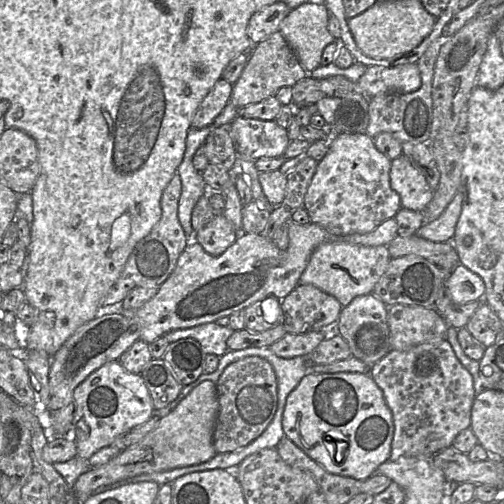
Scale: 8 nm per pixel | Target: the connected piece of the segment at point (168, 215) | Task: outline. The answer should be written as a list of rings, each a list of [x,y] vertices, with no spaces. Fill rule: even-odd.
[[[176,172],[162,193],[160,220],[150,233],[136,244],[118,280],[100,300],[101,307],[122,303],[127,294],[136,287],[160,287],[174,271],[180,255],[188,245],[188,238],[178,218],[181,192],[182,181],[180,175]]]

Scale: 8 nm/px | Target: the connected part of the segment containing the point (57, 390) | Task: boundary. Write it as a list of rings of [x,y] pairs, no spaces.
[[[121,313],[106,314],[80,326],[52,356],[49,370],[50,400],[46,407],[52,427],[59,437],[75,441],[73,392],[91,373],[104,364],[116,361],[132,344],[140,339],[140,327],[136,320]]]

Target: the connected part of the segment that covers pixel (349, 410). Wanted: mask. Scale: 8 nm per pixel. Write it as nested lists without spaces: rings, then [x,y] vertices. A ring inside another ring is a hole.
[[[308,372],[286,400],[282,426],[287,438],[332,474],[366,480],[390,458],[393,414],[370,373]],[[338,441],[347,443],[341,463],[335,459]]]

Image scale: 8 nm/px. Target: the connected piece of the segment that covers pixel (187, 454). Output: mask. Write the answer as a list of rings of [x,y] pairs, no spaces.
[[[204,381],[194,388],[167,416],[162,417],[157,427],[143,439],[122,450],[107,464],[94,467],[83,473],[73,486],[79,501],[87,500],[101,486],[147,474],[168,471],[211,460],[216,455],[213,433],[219,412],[217,383]]]

